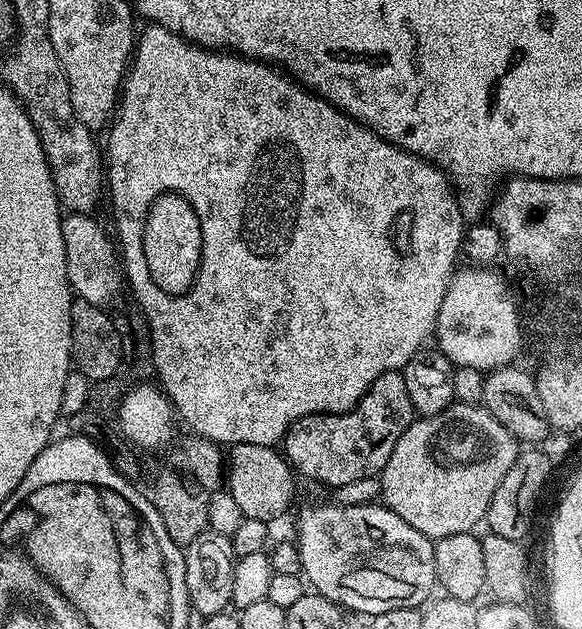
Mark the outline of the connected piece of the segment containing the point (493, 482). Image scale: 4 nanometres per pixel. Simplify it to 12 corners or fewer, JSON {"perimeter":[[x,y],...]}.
{"perimeter":[[481,403],[414,418],[380,502],[434,541],[489,514],[514,441]]}

